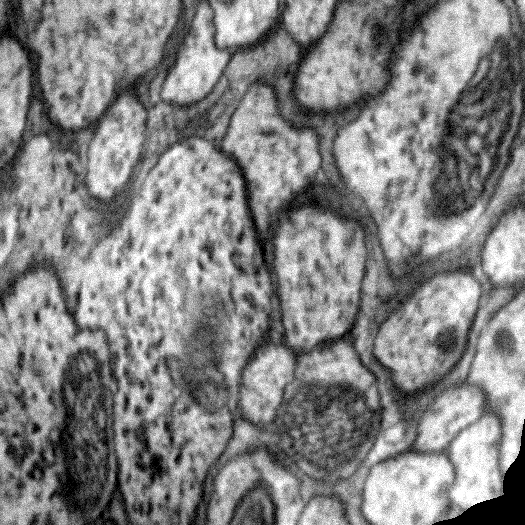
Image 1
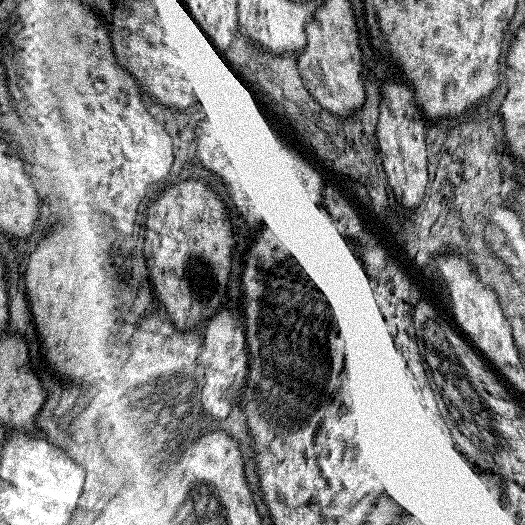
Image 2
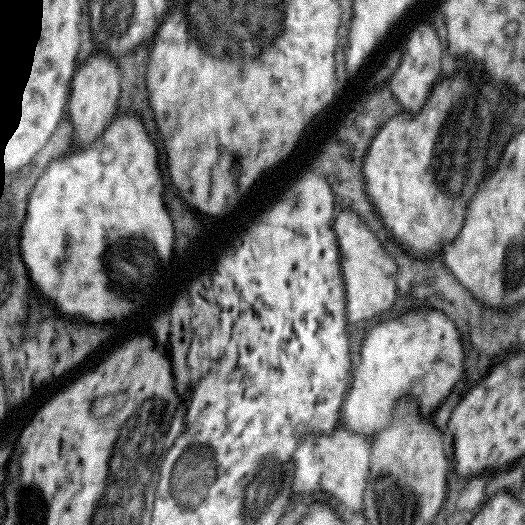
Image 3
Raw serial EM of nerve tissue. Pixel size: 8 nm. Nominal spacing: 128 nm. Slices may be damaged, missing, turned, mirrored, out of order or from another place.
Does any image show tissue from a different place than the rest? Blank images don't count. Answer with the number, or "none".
none

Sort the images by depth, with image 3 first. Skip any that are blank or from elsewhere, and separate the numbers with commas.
3, 1, 2

